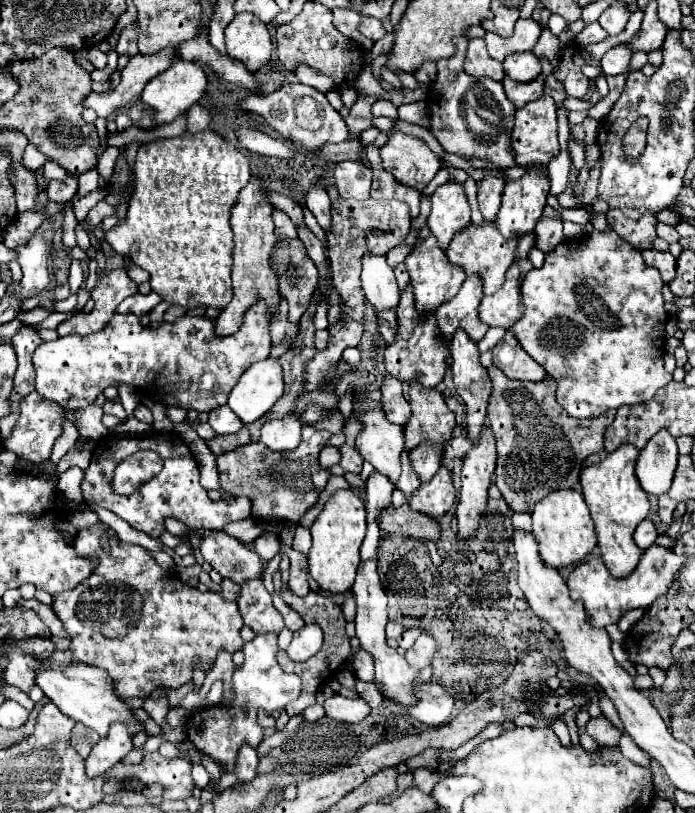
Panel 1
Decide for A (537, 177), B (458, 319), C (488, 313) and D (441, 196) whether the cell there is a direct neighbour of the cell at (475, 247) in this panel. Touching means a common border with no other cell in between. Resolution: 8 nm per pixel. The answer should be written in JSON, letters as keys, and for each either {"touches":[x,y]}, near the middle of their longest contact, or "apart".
{"A":{"touches":[502,234]},"B":{"touches":[479,278]},"C":{"touches":[503,281]},"D":{"touches":[454,234]}}

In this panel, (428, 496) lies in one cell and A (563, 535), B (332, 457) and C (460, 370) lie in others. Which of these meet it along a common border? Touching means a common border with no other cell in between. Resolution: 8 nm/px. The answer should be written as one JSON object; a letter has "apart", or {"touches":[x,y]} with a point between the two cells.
{"A":"apart","B":"apart","C":"apart"}

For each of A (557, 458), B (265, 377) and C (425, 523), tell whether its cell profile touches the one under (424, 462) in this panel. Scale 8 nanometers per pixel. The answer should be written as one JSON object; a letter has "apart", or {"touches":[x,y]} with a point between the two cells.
{"A":"apart","B":"apart","C":"apart"}

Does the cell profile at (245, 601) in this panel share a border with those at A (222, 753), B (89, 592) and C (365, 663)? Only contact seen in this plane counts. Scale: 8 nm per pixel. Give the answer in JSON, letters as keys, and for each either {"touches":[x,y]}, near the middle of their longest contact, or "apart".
{"A":{"touches":[267,632]},"B":{"touches":[240,613]},"C":"apart"}

